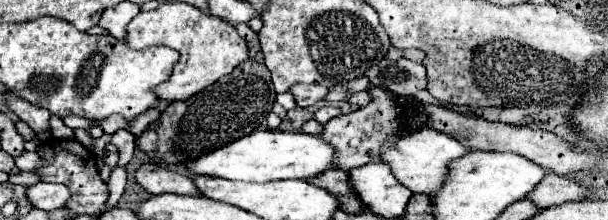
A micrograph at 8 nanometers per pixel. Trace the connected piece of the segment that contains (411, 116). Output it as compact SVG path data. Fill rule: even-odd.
M372 87L370 93L372 93L372 101L366 107L362 107L362 109L350 113L350 115L340 115L340 117L330 119L322 127L322 131L318 133L318 137L322 141L326 141L334 147L334 165L342 171L362 167L370 161L376 161L378 155L380 155L378 151L380 151L380 147L382 147L382 143L386 141L388 135L418 131L426 123L424 113L414 111L414 107L408 107L408 109L400 107L390 91L380 89L380 87Z

